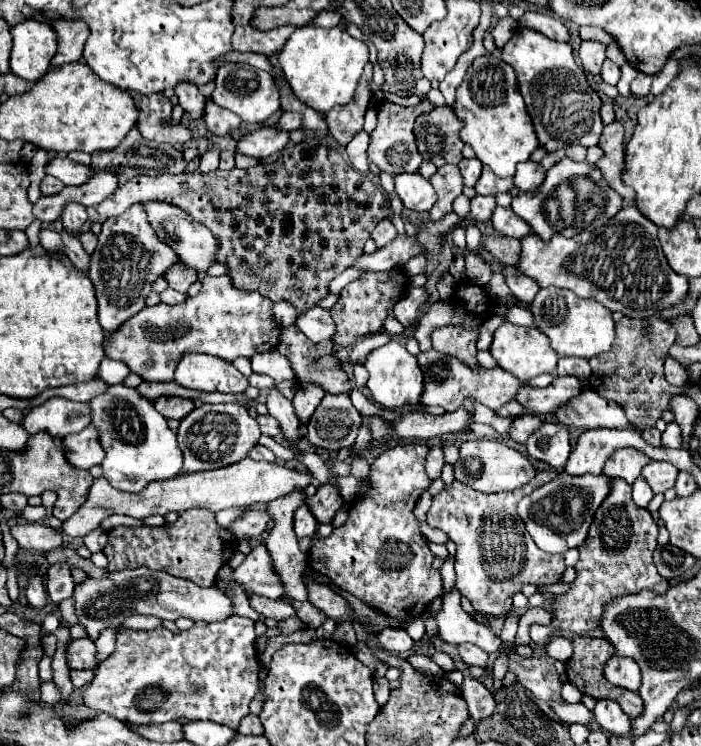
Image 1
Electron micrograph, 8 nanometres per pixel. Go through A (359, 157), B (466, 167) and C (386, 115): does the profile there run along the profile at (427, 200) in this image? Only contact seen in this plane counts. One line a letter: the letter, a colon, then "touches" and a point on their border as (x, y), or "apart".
A: apart
B: apart
C: touches (405, 172)

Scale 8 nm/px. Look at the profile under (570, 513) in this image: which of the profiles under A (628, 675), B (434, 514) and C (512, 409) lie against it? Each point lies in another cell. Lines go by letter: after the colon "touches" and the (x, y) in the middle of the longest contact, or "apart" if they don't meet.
A: apart
B: touches (523, 521)
C: apart

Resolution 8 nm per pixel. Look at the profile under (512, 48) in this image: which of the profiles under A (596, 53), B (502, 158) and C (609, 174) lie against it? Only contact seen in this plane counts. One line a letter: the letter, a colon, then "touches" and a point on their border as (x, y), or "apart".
A: touches (581, 65)
B: touches (522, 97)
C: touches (600, 134)

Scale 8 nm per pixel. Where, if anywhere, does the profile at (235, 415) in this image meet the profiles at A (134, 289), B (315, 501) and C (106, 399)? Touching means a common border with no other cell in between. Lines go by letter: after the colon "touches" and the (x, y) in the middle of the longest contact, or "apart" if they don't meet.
A: apart
B: apart
C: touches (180, 451)

